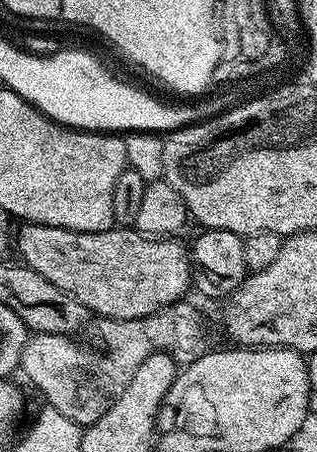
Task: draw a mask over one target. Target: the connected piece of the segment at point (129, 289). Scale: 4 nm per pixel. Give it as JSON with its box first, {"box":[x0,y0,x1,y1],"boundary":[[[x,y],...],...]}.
{"box":[16,223,192,321],"boundary":[[[33,223],[19,224],[16,229],[16,253],[20,256],[21,264],[28,266],[32,271],[36,271],[40,275],[44,275],[44,279],[48,279],[48,283],[52,283],[60,291],[64,291],[69,297],[74,297],[80,303],[84,303],[84,307],[89,309],[91,314],[97,315],[102,319],[111,321],[131,321],[132,319],[140,319],[152,315],[156,311],[160,311],[169,305],[175,305],[187,296],[186,288],[189,290],[192,285],[192,266],[190,263],[190,254],[187,246],[181,245],[178,239],[159,239],[151,237],[145,233],[138,232],[133,227],[111,227],[100,231],[99,233],[77,233],[71,229],[61,229],[60,227],[52,227],[51,225],[35,225]]]}

